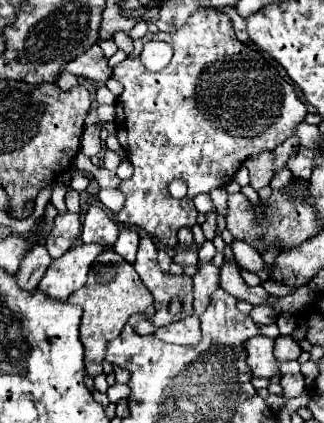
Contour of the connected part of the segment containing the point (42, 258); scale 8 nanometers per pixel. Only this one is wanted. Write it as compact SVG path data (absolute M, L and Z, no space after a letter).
M36 244L36 246L26 254L26 258L20 262L20 268L18 268L18 272L16 272L18 284L20 284L24 290L34 290L34 288L40 284L40 280L42 280L42 276L44 276L44 272L46 272L46 268L48 268L50 262L52 262L52 258L50 258L46 246Z

